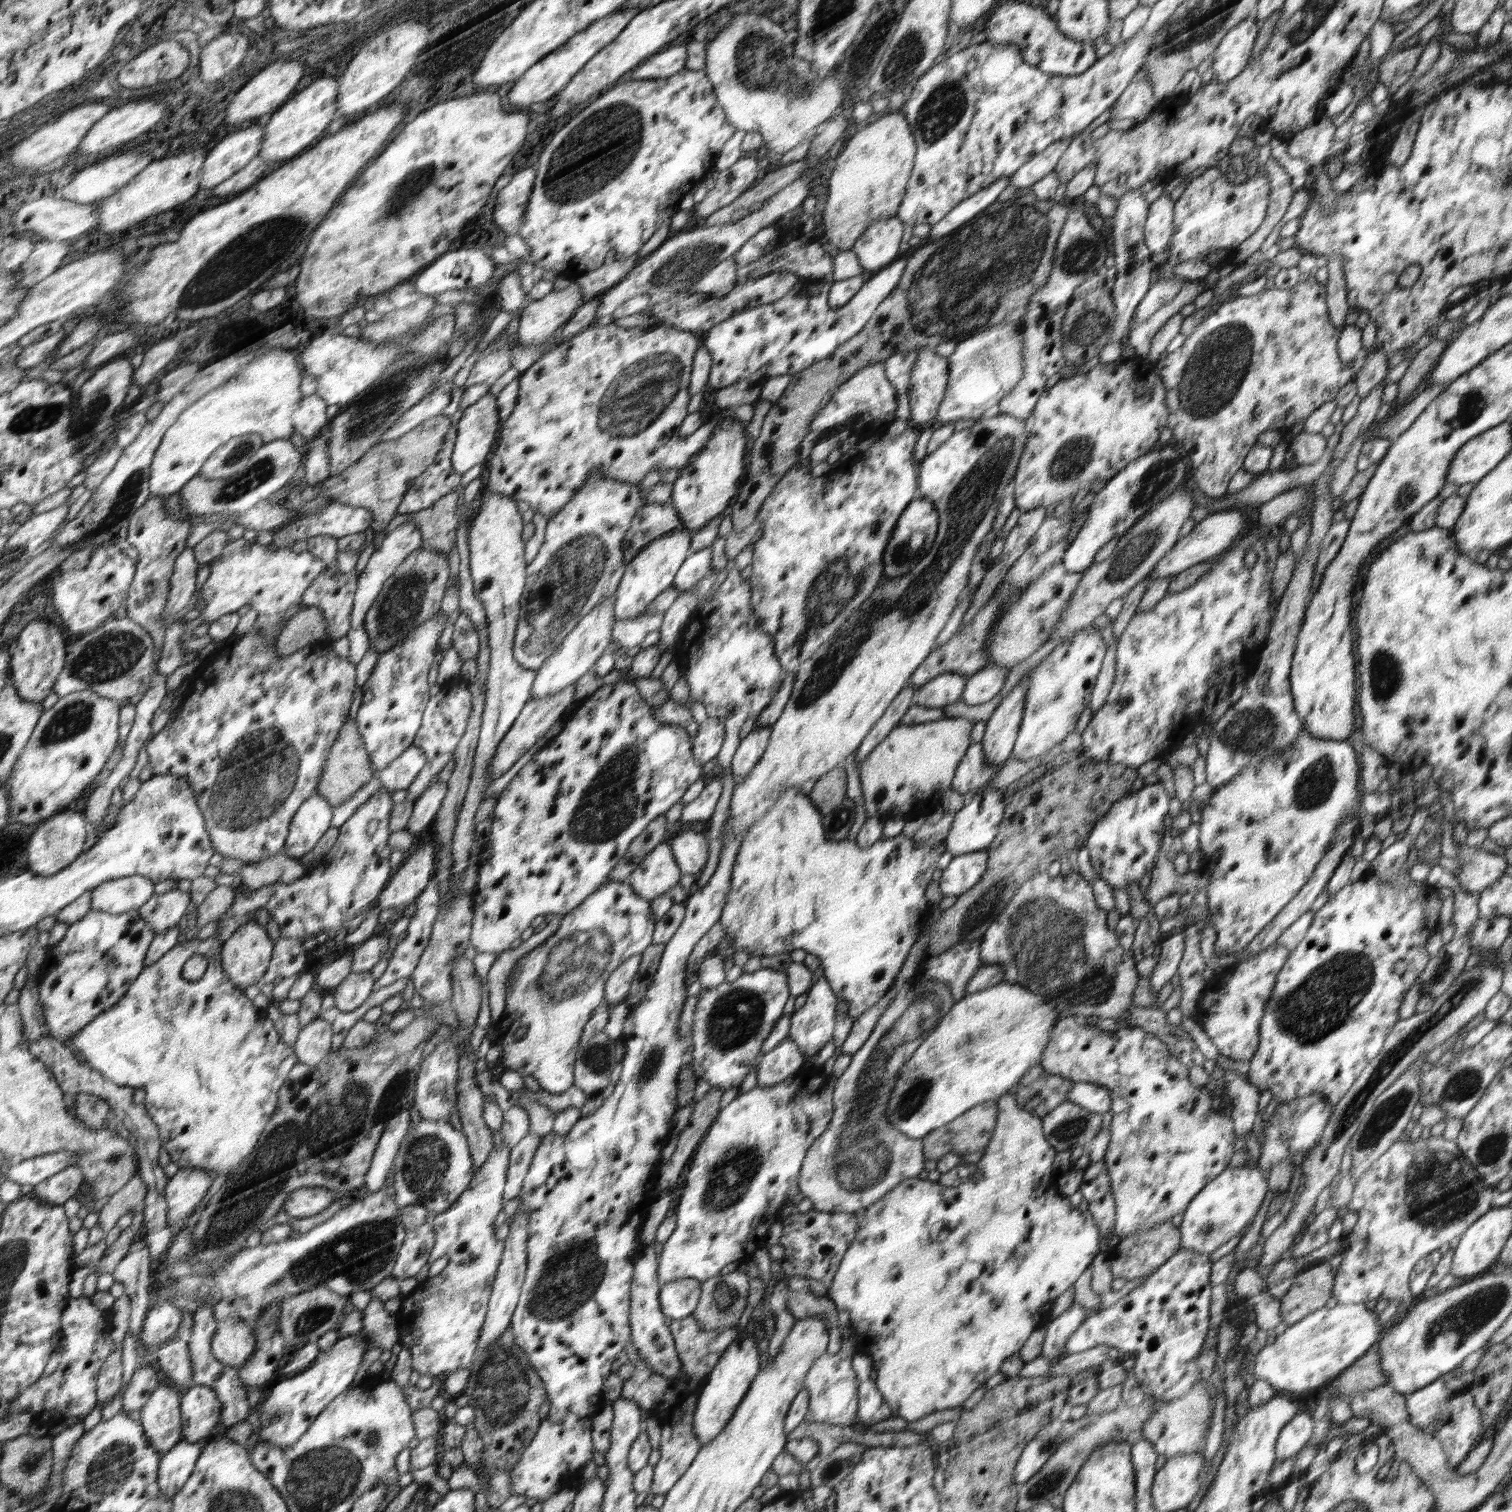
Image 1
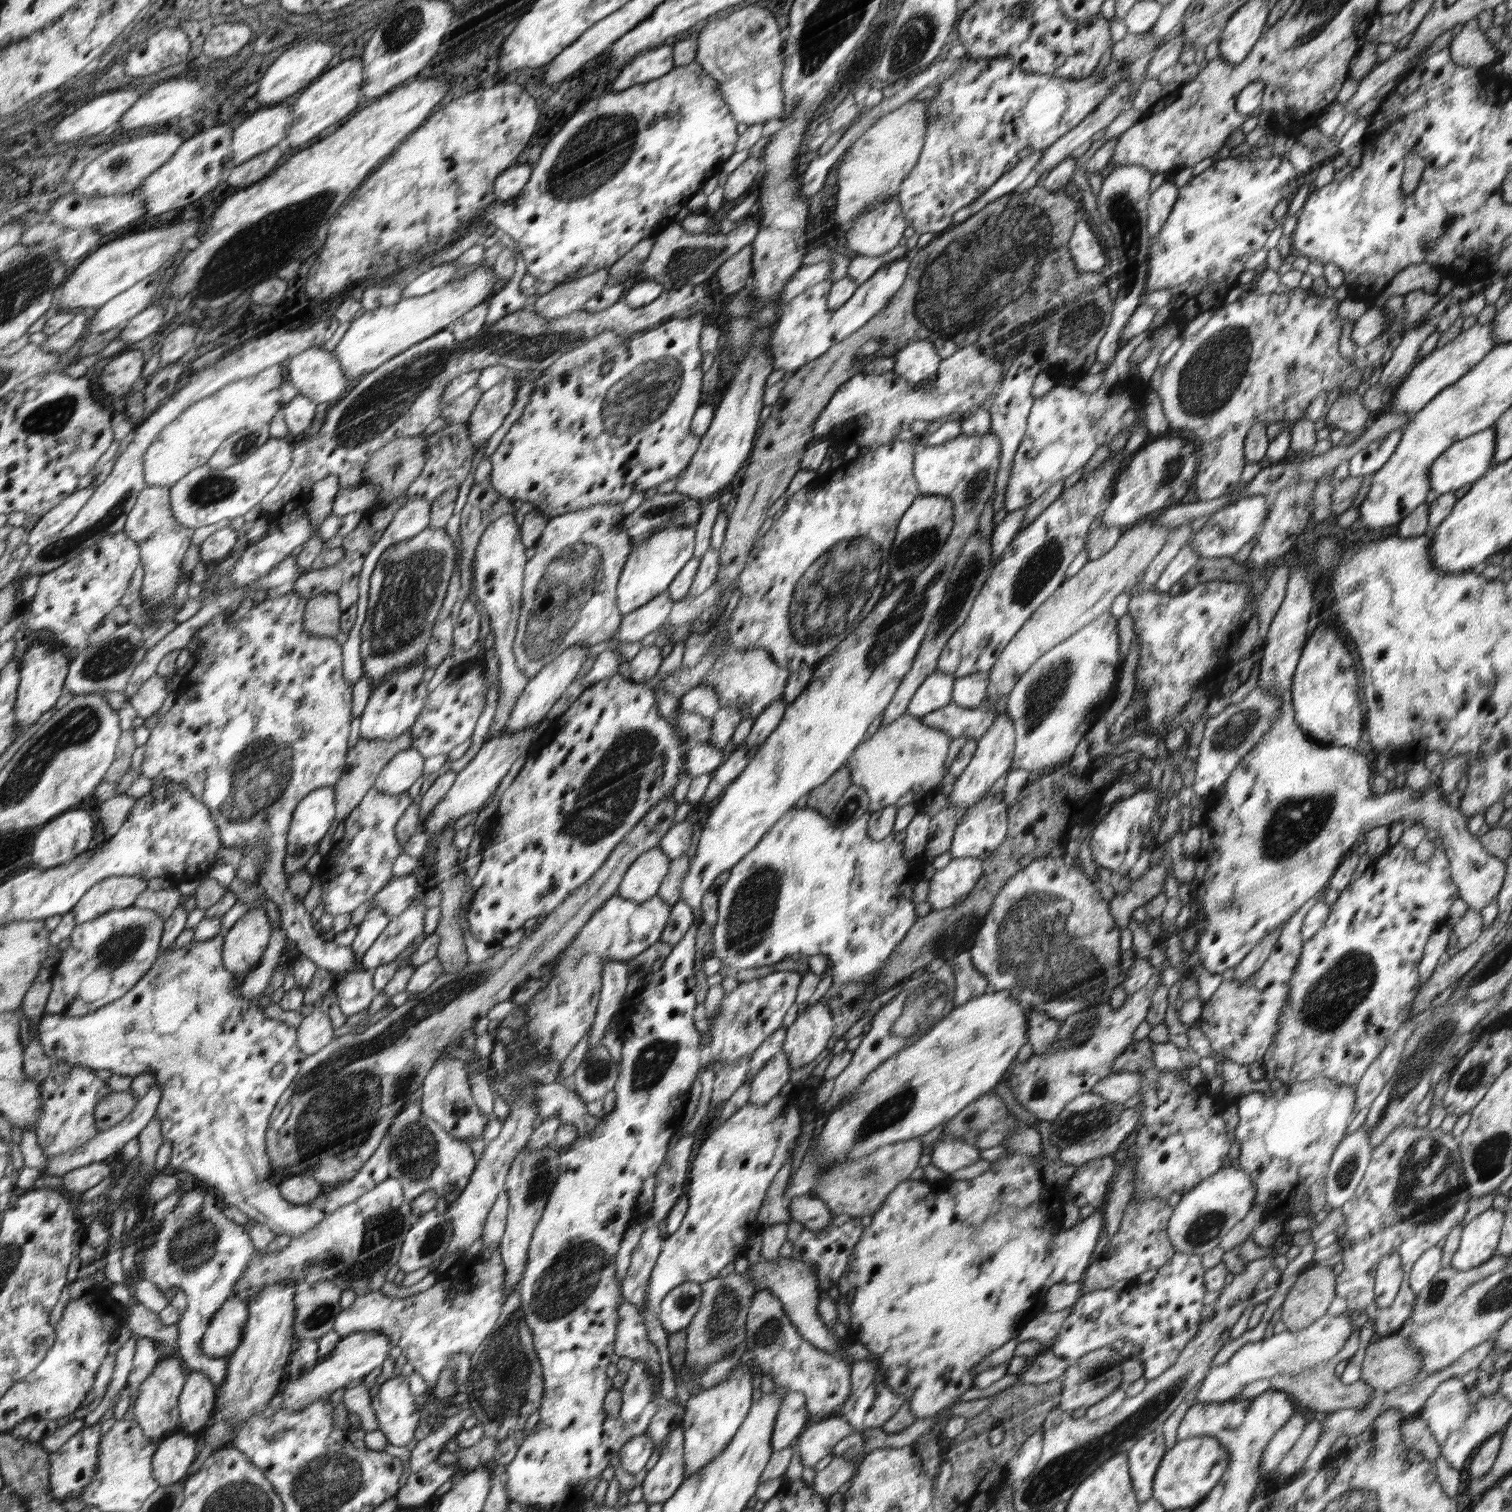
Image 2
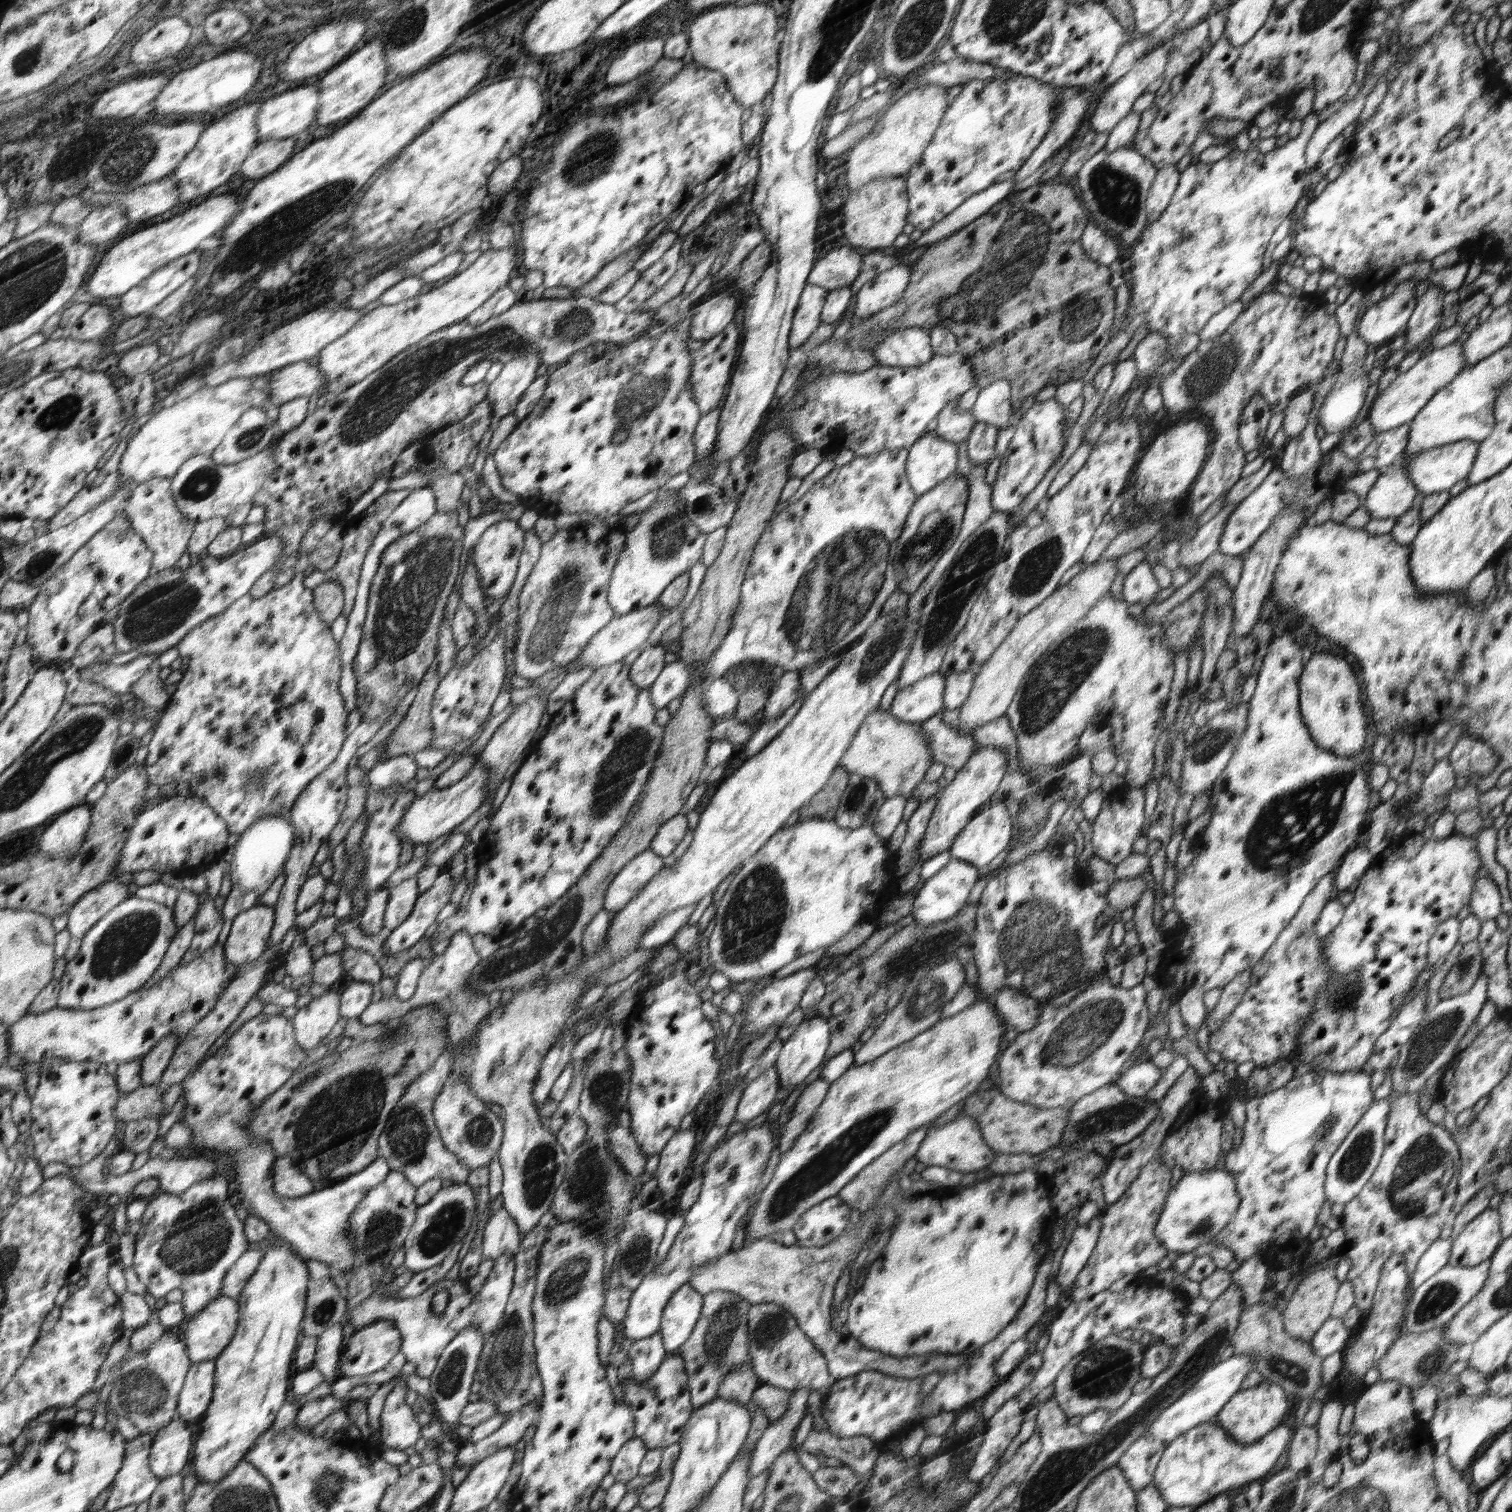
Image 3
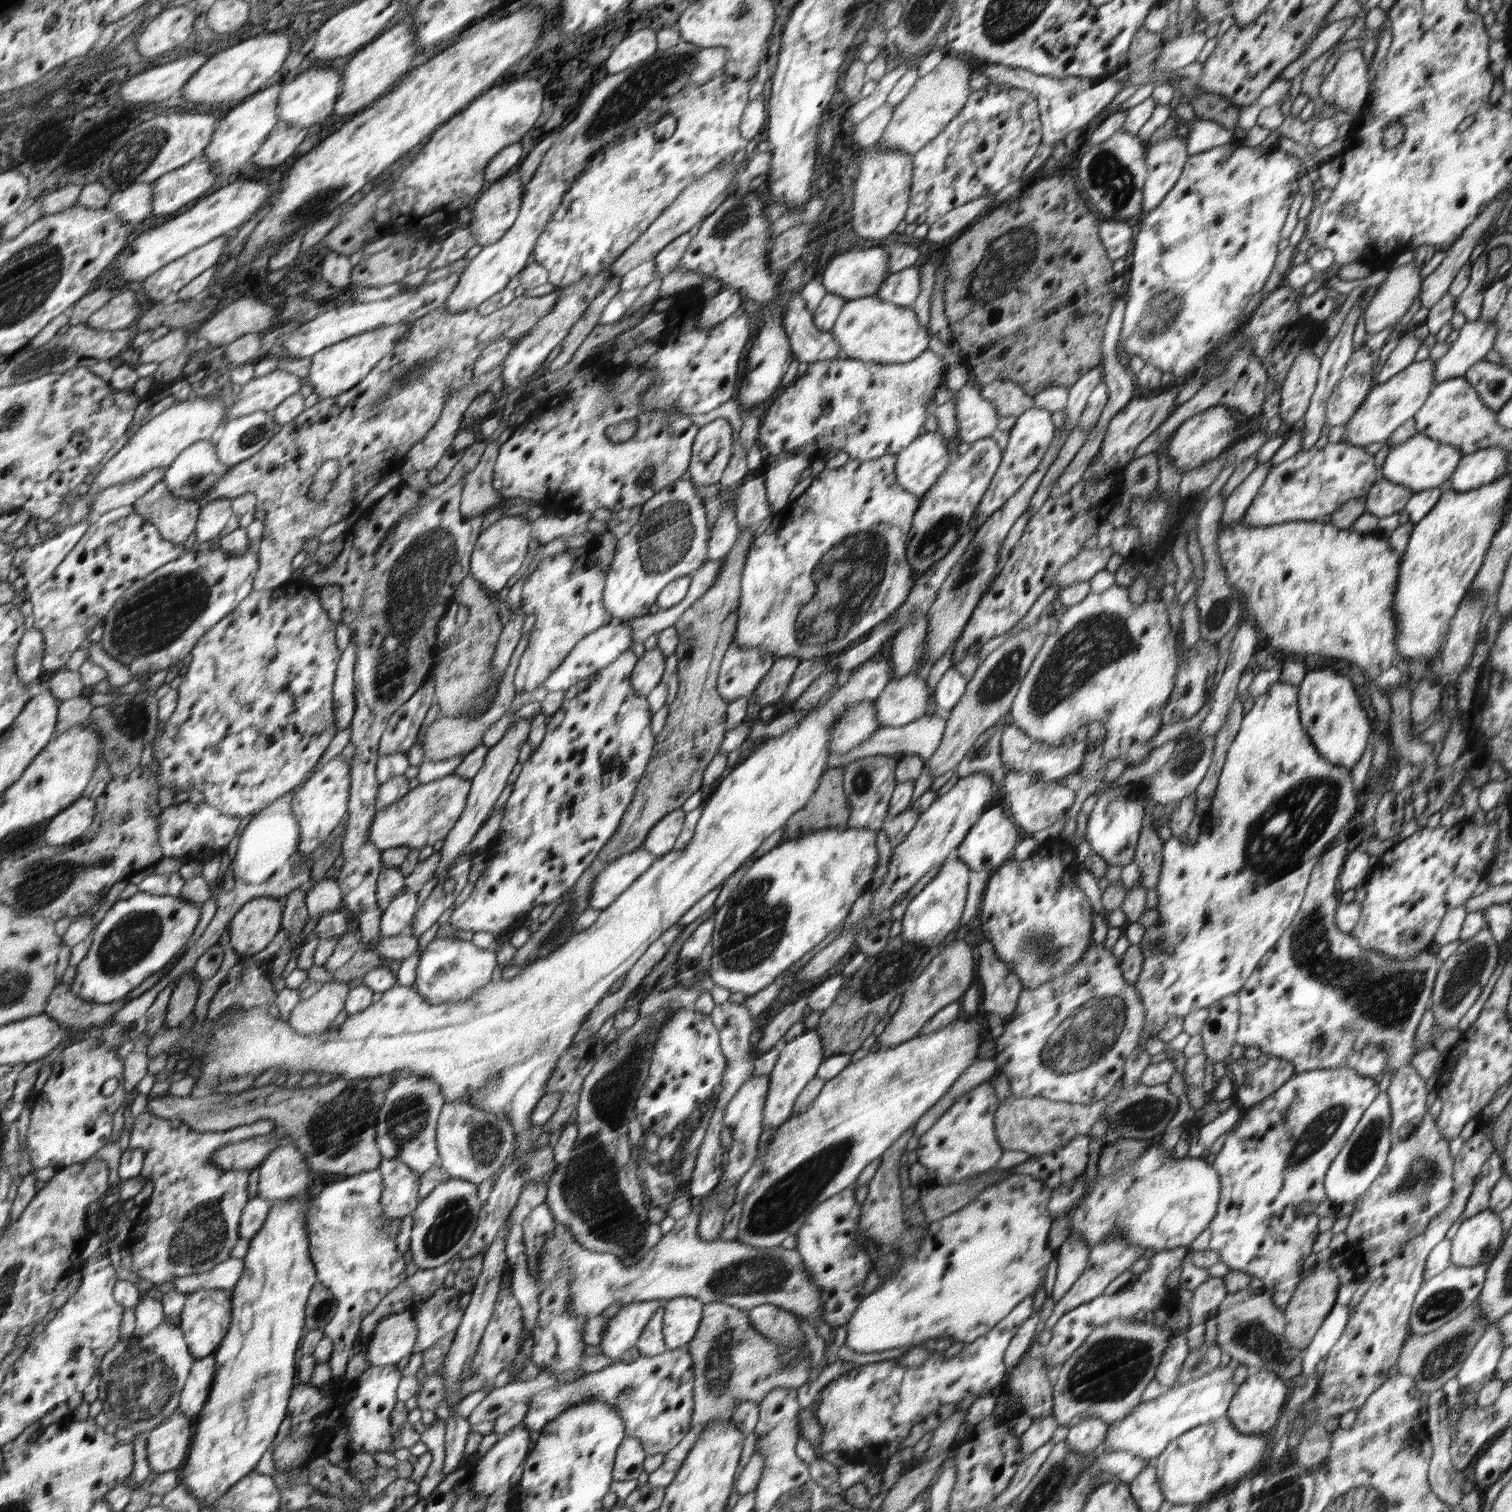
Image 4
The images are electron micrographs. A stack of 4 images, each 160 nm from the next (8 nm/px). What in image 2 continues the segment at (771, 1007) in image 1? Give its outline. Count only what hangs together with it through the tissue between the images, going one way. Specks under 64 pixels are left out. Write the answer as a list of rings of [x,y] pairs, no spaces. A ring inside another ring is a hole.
[[[776,971],[761,979],[739,982],[738,986],[725,994],[720,1002],[718,1014],[710,1020],[710,1060],[730,1064],[751,1056],[765,1041],[782,1027],[786,1011],[798,996],[800,976],[796,971]]]

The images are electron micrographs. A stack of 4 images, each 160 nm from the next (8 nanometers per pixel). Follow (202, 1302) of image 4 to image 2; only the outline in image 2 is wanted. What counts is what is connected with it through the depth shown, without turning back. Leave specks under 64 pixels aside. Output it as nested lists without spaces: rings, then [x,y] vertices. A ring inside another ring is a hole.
[[[232,1296],[216,1314],[203,1339],[204,1352],[212,1358],[226,1361],[243,1344],[248,1321],[248,1305],[243,1298]]]

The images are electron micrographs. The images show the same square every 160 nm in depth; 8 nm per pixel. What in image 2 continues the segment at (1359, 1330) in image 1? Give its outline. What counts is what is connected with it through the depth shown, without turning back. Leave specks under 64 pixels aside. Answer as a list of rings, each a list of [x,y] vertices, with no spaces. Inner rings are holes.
[[[1344,1312],[1344,1314],[1338,1314],[1338,1316],[1330,1317],[1330,1314],[1324,1314],[1322,1318],[1318,1318],[1316,1322],[1312,1322],[1312,1325],[1306,1326],[1304,1329],[1297,1331],[1284,1331],[1280,1334],[1275,1334],[1270,1338],[1263,1338],[1257,1342],[1245,1343],[1230,1359],[1210,1369],[1208,1375],[1202,1380],[1202,1385],[1196,1396],[1196,1400],[1192,1405],[1196,1403],[1224,1403],[1234,1396],[1244,1391],[1244,1388],[1250,1385],[1252,1382],[1261,1379],[1272,1379],[1276,1375],[1298,1375],[1300,1371],[1304,1373],[1305,1370],[1311,1370],[1315,1366],[1321,1366],[1328,1362],[1330,1358],[1336,1356],[1346,1340],[1355,1328],[1359,1328],[1360,1322],[1355,1323],[1350,1319],[1350,1312]]]

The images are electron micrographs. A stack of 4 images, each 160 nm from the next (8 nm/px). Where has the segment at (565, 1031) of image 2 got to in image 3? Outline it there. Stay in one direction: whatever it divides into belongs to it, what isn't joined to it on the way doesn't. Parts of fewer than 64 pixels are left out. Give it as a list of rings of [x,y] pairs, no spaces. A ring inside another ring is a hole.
[[[688,904],[684,908],[678,908],[670,914],[666,914],[659,921],[656,921],[653,927],[650,927],[647,933],[641,936],[637,944],[638,948],[652,950],[671,942],[677,930],[688,922],[689,917],[697,908],[697,904]]]

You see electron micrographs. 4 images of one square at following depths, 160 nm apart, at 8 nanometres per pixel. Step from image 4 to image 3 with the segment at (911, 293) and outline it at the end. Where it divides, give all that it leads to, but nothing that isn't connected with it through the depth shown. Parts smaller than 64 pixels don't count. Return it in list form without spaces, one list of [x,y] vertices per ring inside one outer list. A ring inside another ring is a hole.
[[[900,264],[881,272],[872,281],[862,285],[857,294],[856,306],[852,310],[853,318],[870,317],[903,299],[911,278],[911,269],[906,264]]]

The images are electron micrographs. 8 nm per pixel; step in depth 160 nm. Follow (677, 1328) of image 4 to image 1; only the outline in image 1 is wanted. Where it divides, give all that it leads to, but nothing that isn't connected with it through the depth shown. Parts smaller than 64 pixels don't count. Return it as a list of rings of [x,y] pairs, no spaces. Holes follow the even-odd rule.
[[[680,1278],[666,1284],[660,1294],[660,1306],[672,1320],[682,1320],[692,1316],[699,1304],[701,1282],[694,1278]]]

